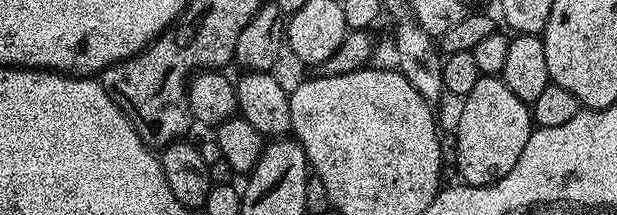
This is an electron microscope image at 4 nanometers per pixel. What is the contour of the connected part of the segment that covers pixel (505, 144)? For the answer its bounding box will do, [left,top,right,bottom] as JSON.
[453,75,533,186]

